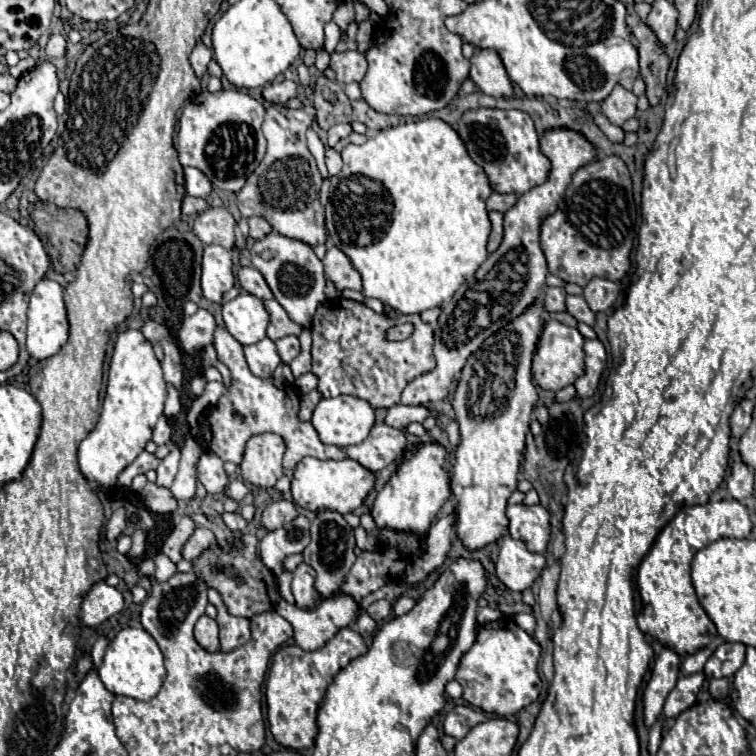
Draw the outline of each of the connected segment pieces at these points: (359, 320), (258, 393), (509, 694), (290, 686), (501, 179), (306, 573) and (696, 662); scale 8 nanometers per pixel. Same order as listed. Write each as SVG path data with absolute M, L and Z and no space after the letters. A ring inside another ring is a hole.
M336 298L336 300L326 300L324 304L318 306L310 330L312 330L312 340L314 340L314 344L312 344L312 372L320 380L318 390L322 392L324 398L350 394L350 396L368 400L372 408L386 408L388 410L388 408L400 404L402 390L414 378L418 378L426 372L432 372L434 366L436 366L436 360L434 360L434 328L430 324L426 324L420 318L420 314L398 316L396 320L392 320L392 318L384 318L384 316L376 314L368 306L364 306L362 302ZM404 322L414 324L414 334L408 340L402 340L402 342L388 340L386 338L388 328L404 324Z
M222 326L216 328L214 346L218 352L218 360L224 362L230 370L230 384L226 388L226 394L220 396L216 406L210 408L210 414L200 428L206 450L218 454L224 462L240 464L246 442L252 436L264 434L264 432L274 432L274 434L280 434L288 444L288 468L292 468L292 470L306 456L314 456L318 460L344 460L346 458L346 454L338 446L324 444L318 438L318 432L314 430L314 426L310 422L298 420L300 396L296 392L294 392L294 396L292 394L288 396L288 392L282 388L276 388L276 384L272 380L262 380L250 372L242 344L236 338L232 338L226 328L222 328Z
M502 618L478 628L474 646L462 656L456 682L464 688L462 698L488 714L502 718L514 716L522 708L538 700L540 676L538 676L540 644L526 634L512 618Z
M342 628L324 648L306 652L296 644L282 646L272 658L272 670L266 682L266 702L268 702L268 722L274 738L292 750L306 750L314 744L318 734L318 708L326 696L326 688L332 684L334 676L350 664L354 658L368 652L366 642L354 628Z
M480 108L466 112L456 130L474 162L482 164L492 190L502 194L524 194L530 188L546 182L550 174L550 160L540 150L540 138L530 114L520 110Z
M300 564L292 578L292 594L296 600L296 606L302 610L314 610L322 604L322 594L316 590L316 572L310 564Z
M700 648L698 652L694 652L694 654L690 654L690 656L684 656L682 658L682 672L684 674L694 674L694 672L702 672L704 670L704 664L706 664L706 660L712 656L712 648Z

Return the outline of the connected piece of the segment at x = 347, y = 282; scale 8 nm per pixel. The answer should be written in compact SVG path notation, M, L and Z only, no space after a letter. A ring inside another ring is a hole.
M330 246L326 256L324 256L324 272L326 276L340 288L352 288L352 290L362 290L362 276L360 272L352 266L350 258L336 246Z

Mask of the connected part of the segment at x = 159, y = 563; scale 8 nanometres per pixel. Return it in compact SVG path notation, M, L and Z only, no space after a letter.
M158 554L158 556L154 558L154 562L156 562L156 572L154 572L154 578L156 578L156 580L164 582L164 580L168 580L170 576L174 576L176 564L174 564L166 554Z

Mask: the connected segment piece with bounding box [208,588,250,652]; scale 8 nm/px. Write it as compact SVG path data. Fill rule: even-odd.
M216 588L208 590L208 600L218 610L216 622L220 626L220 648L222 648L222 652L230 652L238 646L246 644L250 640L250 620L230 614Z

